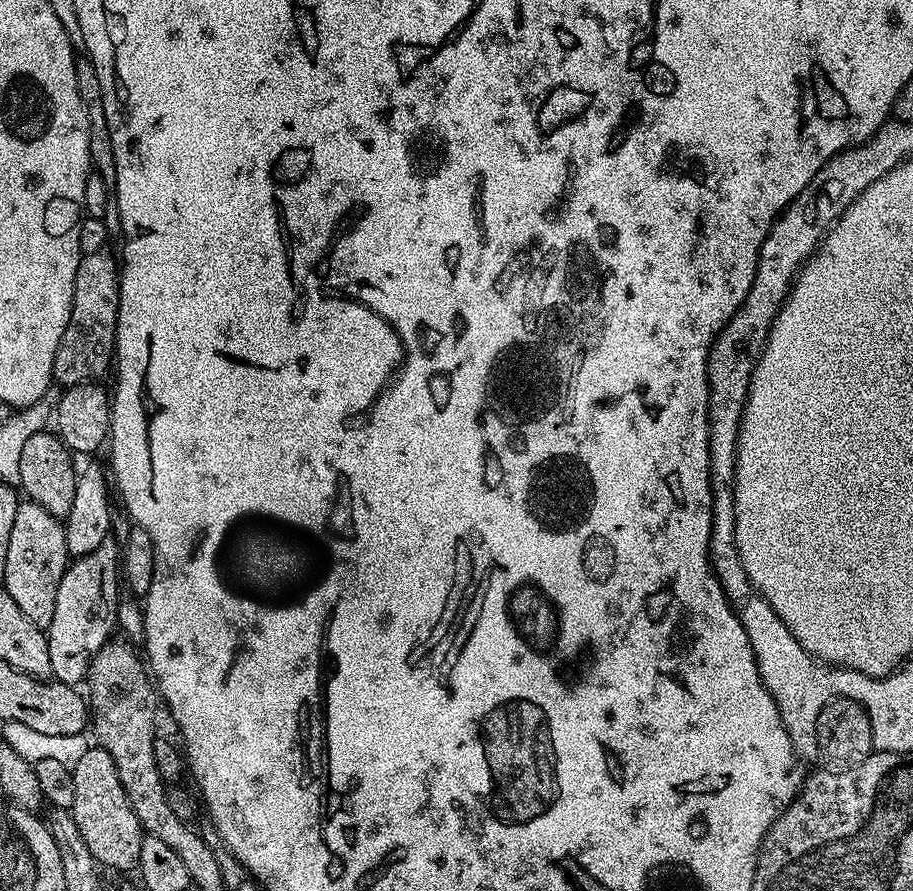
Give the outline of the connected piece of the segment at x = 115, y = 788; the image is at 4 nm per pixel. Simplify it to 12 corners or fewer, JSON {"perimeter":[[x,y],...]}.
{"perimeter":[[90,746],[70,811],[97,865],[139,869],[140,827],[114,758]]}

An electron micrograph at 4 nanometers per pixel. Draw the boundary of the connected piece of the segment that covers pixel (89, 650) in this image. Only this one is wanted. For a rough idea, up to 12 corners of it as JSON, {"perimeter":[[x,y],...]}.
{"perimeter":[[121,545],[75,557],[46,635],[52,676],[79,685],[117,631]]}

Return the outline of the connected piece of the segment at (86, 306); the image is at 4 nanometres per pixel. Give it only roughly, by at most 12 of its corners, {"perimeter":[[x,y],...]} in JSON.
{"perimeter":[[81,255],[57,385],[96,382],[116,347],[120,269]]}

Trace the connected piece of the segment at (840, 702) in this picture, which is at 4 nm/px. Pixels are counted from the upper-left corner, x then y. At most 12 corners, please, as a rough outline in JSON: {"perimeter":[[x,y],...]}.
{"perimeter":[[832,692],[812,720],[812,762],[845,772],[876,751],[872,708]]}

